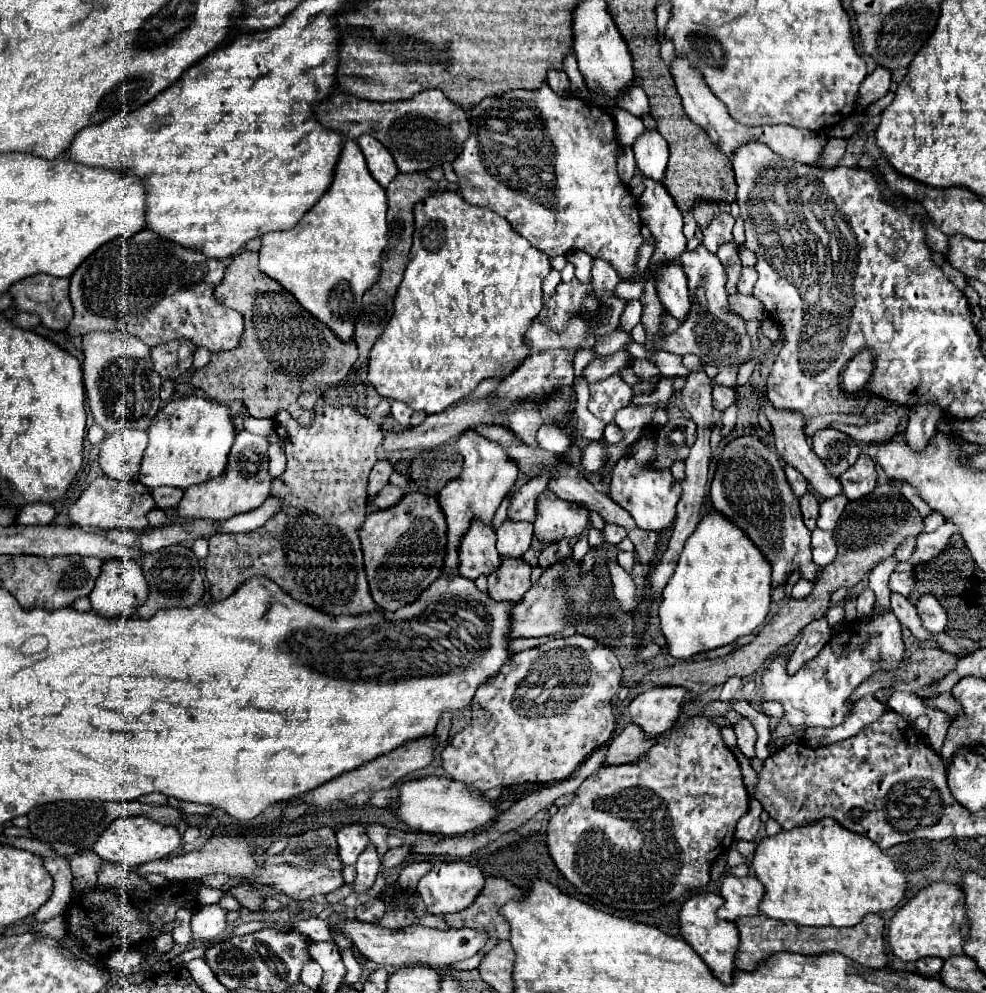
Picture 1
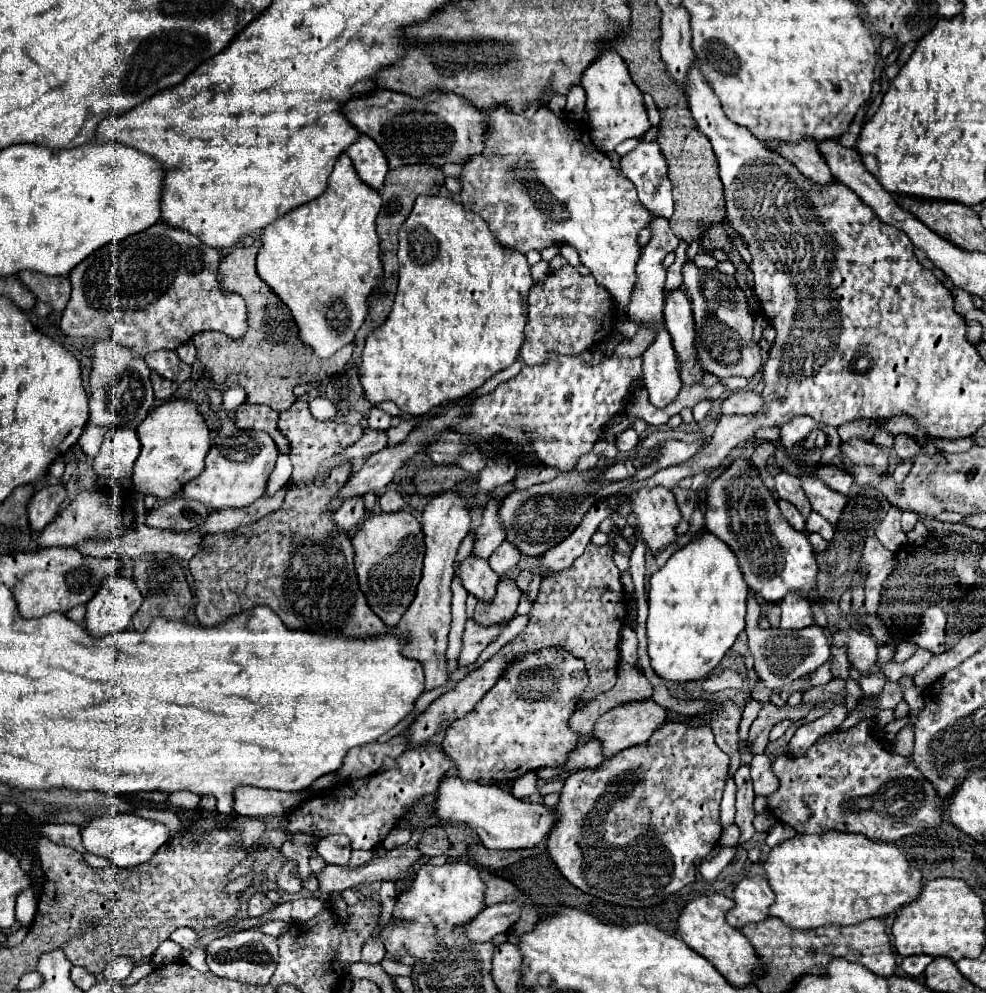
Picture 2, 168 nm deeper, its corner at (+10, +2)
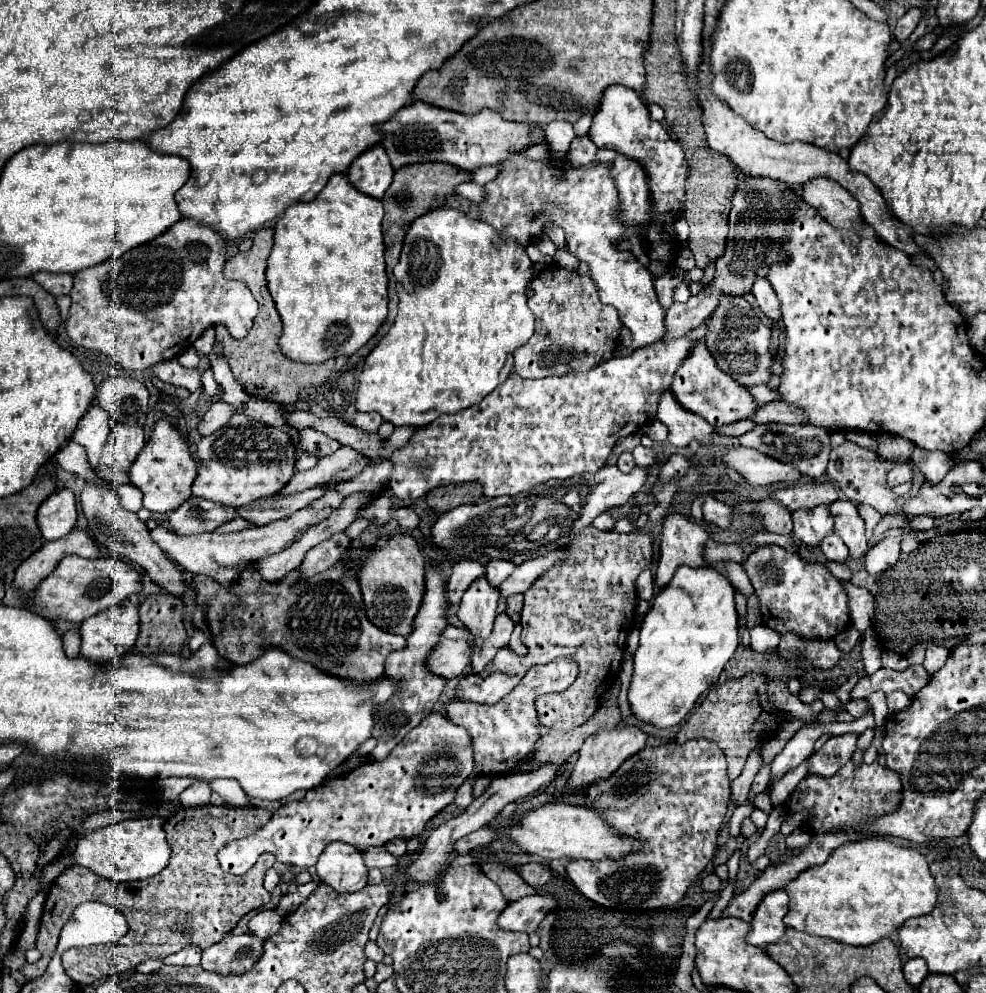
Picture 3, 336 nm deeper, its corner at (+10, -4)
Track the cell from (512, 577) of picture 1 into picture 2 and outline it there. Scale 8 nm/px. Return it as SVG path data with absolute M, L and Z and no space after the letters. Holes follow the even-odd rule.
M500 580L494 602L478 602L474 622L480 626L496 626L510 622L516 616L516 608L522 592L512 580Z

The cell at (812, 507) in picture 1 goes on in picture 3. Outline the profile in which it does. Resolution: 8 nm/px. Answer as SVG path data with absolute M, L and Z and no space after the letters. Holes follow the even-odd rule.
M774 498L758 502L754 514L762 516L762 524L768 532L784 534L784 536L788 536L792 532L792 514L790 514L790 510Z

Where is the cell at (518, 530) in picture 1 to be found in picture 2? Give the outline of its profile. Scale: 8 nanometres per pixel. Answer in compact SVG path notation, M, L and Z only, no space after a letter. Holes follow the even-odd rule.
M502 542L502 544L494 550L494 554L488 558L488 562L490 562L490 568L492 568L498 576L504 576L510 568L514 568L514 566L518 564L520 556L522 556L522 554L518 552L518 548L516 548L514 544Z

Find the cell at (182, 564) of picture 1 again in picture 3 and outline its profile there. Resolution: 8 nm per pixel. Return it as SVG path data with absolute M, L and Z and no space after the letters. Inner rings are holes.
M170 592L146 596L146 600L140 602L140 638L136 648L144 654L158 650L158 646L180 652L186 642L184 614L184 600Z

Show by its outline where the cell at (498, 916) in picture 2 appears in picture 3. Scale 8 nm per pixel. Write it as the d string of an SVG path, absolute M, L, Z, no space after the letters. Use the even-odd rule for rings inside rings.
M526 896L518 902L510 902L500 916L496 918L496 924L500 930L506 932L534 932L540 924L540 920L556 906L556 900L552 896Z

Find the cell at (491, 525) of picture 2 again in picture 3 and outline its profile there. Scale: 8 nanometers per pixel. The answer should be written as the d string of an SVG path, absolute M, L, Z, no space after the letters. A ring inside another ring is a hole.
M460 560L452 568L452 576L448 578L448 600L450 604L460 604L464 590L478 578L484 576L486 566L480 560Z

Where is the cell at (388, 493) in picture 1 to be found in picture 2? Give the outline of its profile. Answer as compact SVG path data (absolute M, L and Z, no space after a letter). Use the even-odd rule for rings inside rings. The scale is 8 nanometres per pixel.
M388 490L382 494L382 498L380 498L380 510L382 512L398 512L402 508L404 508L404 498L400 492Z

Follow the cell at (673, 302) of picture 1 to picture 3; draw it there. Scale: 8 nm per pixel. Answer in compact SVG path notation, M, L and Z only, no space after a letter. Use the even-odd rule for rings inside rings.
M698 340L690 348L688 356L678 364L678 370L676 370L674 382L672 382L672 392L674 392L676 400L686 410L702 416L714 428L724 426L724 424L732 424L732 422L742 420L742 418L748 418L754 412L754 406L758 406L754 402L754 398L746 392L744 386L736 384L728 374L718 370L718 366L716 366L714 358L710 356L704 340Z

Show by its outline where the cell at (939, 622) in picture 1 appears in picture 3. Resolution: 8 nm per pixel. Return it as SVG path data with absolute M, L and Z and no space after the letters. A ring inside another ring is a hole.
M928 644L922 666L928 670L928 674L934 674L934 672L938 672L944 666L944 662L948 660L948 654L950 654L948 648L936 646L936 644Z

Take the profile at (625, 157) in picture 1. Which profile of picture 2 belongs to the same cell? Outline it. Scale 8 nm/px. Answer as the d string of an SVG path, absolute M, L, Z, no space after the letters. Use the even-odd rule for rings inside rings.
M604 50L584 72L582 88L586 92L586 114L584 120L588 124L588 134L592 144L598 150L614 150L620 142L628 138L642 138L648 128L648 112L642 102L642 92L634 86L624 60L616 54L616 50Z

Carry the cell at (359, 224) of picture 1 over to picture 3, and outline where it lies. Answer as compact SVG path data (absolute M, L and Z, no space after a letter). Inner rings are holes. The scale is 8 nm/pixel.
M346 174L330 176L322 194L312 202L290 206L274 226L274 246L268 256L268 290L280 312L284 330L282 352L304 364L318 364L360 350L380 328L388 312L388 278L384 272L382 202L358 192Z

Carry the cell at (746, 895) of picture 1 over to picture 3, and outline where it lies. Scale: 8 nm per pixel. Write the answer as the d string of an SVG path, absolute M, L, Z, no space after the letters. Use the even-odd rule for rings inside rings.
M784 890L768 892L754 910L754 918L750 920L750 932L746 934L746 942L754 946L766 946L776 942L784 934L784 914L788 910L788 894Z

